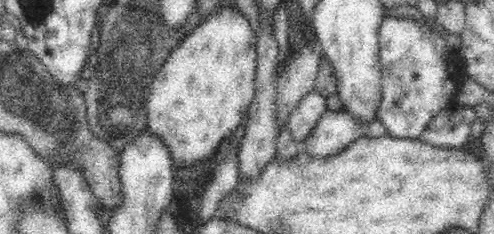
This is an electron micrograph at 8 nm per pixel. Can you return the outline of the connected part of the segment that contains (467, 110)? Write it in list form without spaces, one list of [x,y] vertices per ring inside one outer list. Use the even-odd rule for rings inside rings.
[[[453,100],[453,104],[445,104],[431,116],[417,140],[421,140],[421,144],[427,144],[429,148],[459,150],[469,144],[471,126],[475,124],[475,120],[477,112],[471,106]]]

